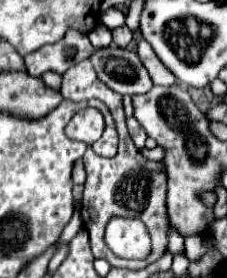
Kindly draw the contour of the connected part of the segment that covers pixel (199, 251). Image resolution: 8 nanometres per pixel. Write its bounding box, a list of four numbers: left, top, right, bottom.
[185,236,211,262]

